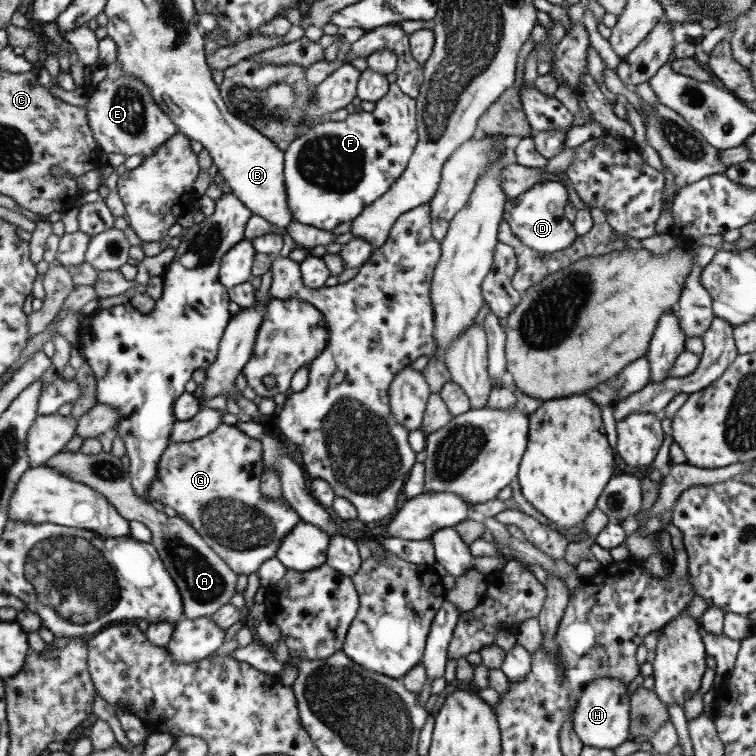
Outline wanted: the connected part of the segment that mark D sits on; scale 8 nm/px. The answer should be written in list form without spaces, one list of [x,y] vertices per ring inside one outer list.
[[[546,181],[531,186],[529,190],[523,191],[523,194],[507,199],[503,206],[502,217],[513,236],[525,246],[539,254],[554,253],[566,249],[576,237],[572,222],[569,222],[564,216],[566,204],[565,187],[559,182]]]

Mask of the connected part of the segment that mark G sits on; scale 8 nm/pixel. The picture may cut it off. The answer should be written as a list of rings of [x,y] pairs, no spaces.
[[[220,424],[200,438],[191,440],[189,442],[179,442],[178,444],[168,444],[168,446],[163,450],[161,457],[159,458],[159,463],[157,463],[157,470],[155,471],[155,477],[149,481],[149,489],[147,489],[147,500],[153,502],[159,502],[164,506],[171,507],[176,513],[176,517],[183,520],[187,525],[191,526],[193,530],[203,540],[207,543],[207,546],[210,546],[211,549],[215,551],[215,554],[218,554],[219,557],[225,561],[227,567],[233,571],[236,575],[238,574],[251,574],[255,572],[259,565],[269,558],[273,558],[277,552],[279,543],[283,540],[283,536],[287,535],[291,528],[299,522],[298,515],[288,506],[287,500],[283,496],[279,498],[263,498],[261,490],[259,490],[260,476],[264,470],[263,464],[261,463],[261,444],[259,440],[254,440],[246,436],[244,432],[239,430],[237,426],[229,424]]]

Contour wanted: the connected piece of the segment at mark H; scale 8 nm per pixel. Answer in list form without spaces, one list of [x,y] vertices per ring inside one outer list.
[[[595,678],[588,682],[581,689],[579,697],[575,701],[575,709],[572,710],[571,725],[581,744],[596,749],[614,749],[628,740],[630,738],[629,698],[627,683],[623,683],[617,678]]]

